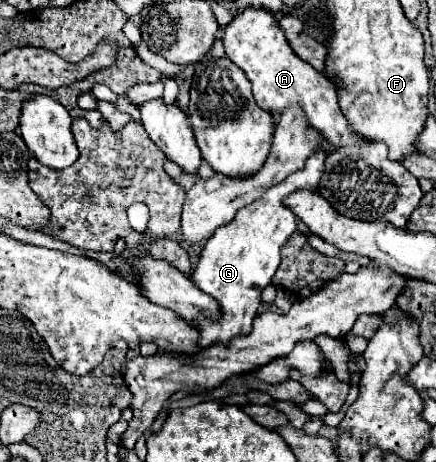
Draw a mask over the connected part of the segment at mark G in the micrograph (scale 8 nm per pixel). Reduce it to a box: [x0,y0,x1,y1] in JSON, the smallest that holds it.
[191,151,327,349]

